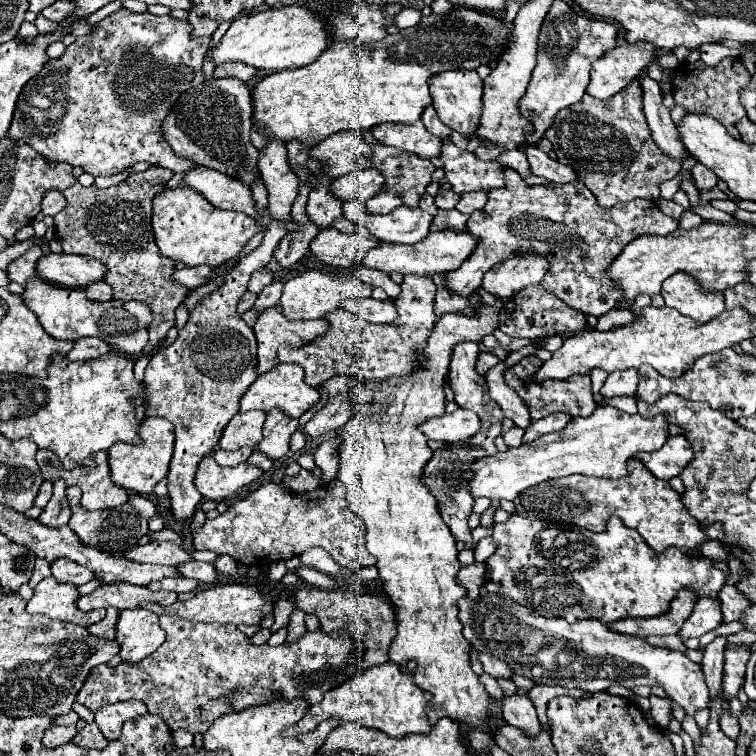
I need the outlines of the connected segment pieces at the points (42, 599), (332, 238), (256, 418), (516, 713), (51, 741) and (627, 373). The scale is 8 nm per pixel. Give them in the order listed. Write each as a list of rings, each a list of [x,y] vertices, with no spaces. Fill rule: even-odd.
[[[53,576],[43,578],[35,590],[31,600],[27,602],[27,612],[31,614],[45,614],[53,620],[63,620],[79,626],[91,626],[99,620],[103,620],[105,610],[91,610],[81,612],[75,606],[75,600],[79,598],[79,592],[71,584],[61,584]]]
[[[327,228],[321,230],[319,236],[311,242],[309,254],[327,266],[351,270],[359,264],[361,256],[365,256],[365,252],[377,244],[377,238],[363,238],[359,234],[343,234],[335,228]]]
[[[257,410],[233,416],[227,428],[223,428],[217,450],[239,450],[241,446],[257,446],[257,442],[261,440],[263,422],[265,416]]]
[[[505,696],[503,698],[503,718],[509,726],[515,726],[529,736],[537,736],[541,732],[541,724],[535,714],[535,706],[527,696]]]
[[[51,726],[51,728],[47,728],[47,732],[45,732],[45,736],[43,736],[41,742],[47,748],[55,748],[55,746],[71,742],[71,738],[75,734],[77,734],[75,726]]]
[[[623,370],[623,372],[615,372],[607,378],[609,382],[603,384],[601,394],[607,398],[607,388],[609,388],[609,398],[611,396],[633,396],[637,390],[637,382],[639,382],[639,372],[637,370]]]

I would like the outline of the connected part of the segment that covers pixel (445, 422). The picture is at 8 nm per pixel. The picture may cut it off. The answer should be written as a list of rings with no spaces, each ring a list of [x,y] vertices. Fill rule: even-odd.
[[[457,408],[453,414],[443,414],[441,418],[435,420],[427,420],[421,426],[421,432],[431,438],[431,440],[441,440],[441,442],[461,442],[461,440],[469,440],[471,436],[475,436],[475,432],[479,432],[481,424],[479,424],[479,416],[471,410],[463,410]]]

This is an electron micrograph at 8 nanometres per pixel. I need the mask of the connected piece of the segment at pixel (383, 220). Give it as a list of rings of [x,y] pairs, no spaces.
[[[399,206],[391,214],[375,216],[365,224],[373,236],[383,242],[401,242],[413,244],[423,240],[429,234],[433,216],[423,212],[421,208],[407,208]]]

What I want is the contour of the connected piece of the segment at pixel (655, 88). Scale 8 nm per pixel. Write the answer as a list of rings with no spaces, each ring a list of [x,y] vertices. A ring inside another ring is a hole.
[[[641,74],[639,80],[643,88],[643,110],[645,110],[645,118],[651,128],[655,144],[663,150],[665,156],[685,162],[687,152],[683,152],[683,144],[679,144],[679,136],[675,136],[675,122],[671,120],[669,110],[661,102],[663,92],[659,84],[651,80],[647,74]]]

